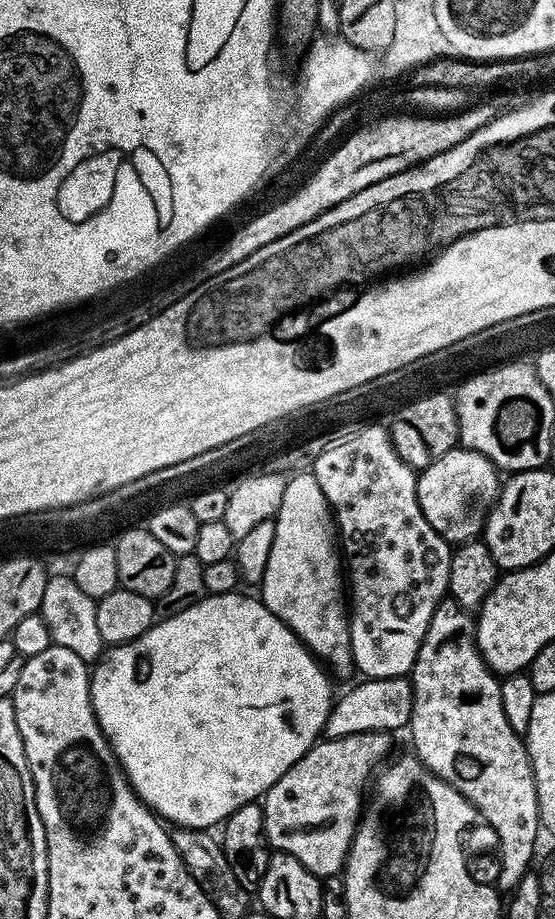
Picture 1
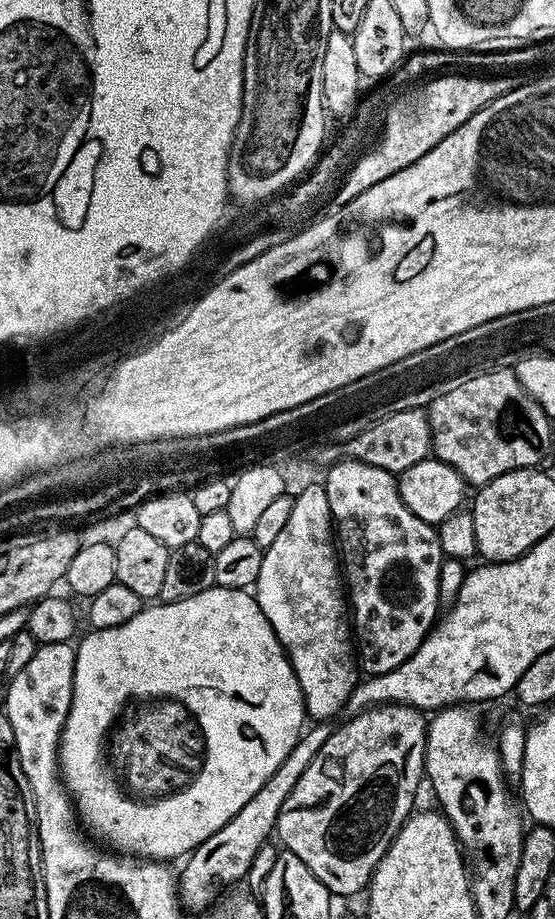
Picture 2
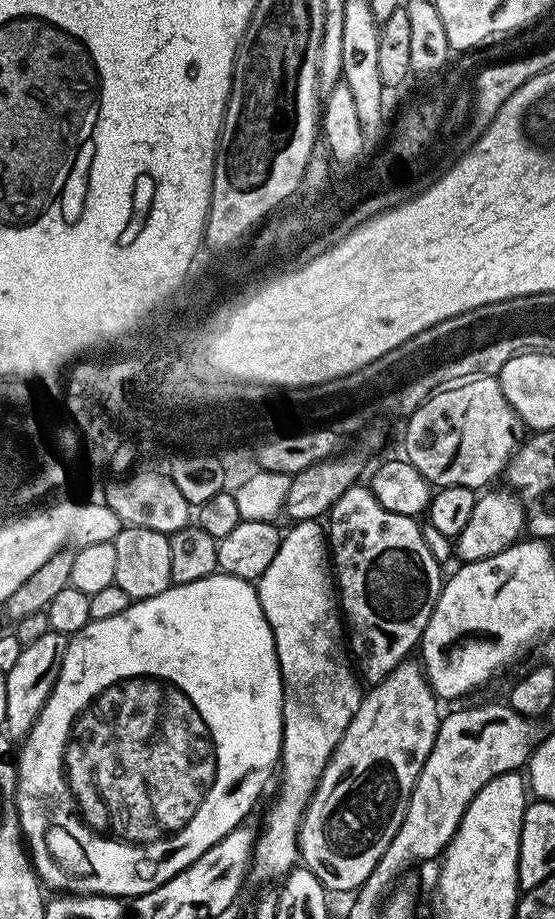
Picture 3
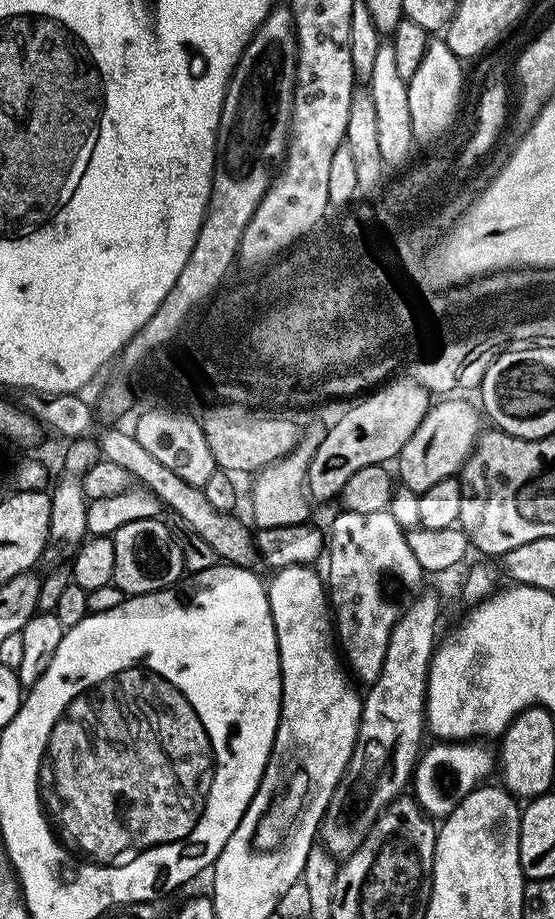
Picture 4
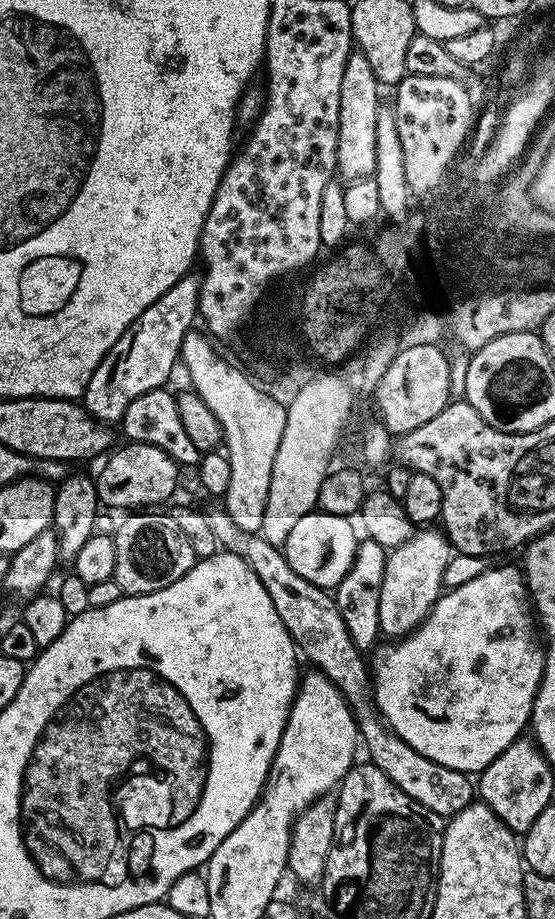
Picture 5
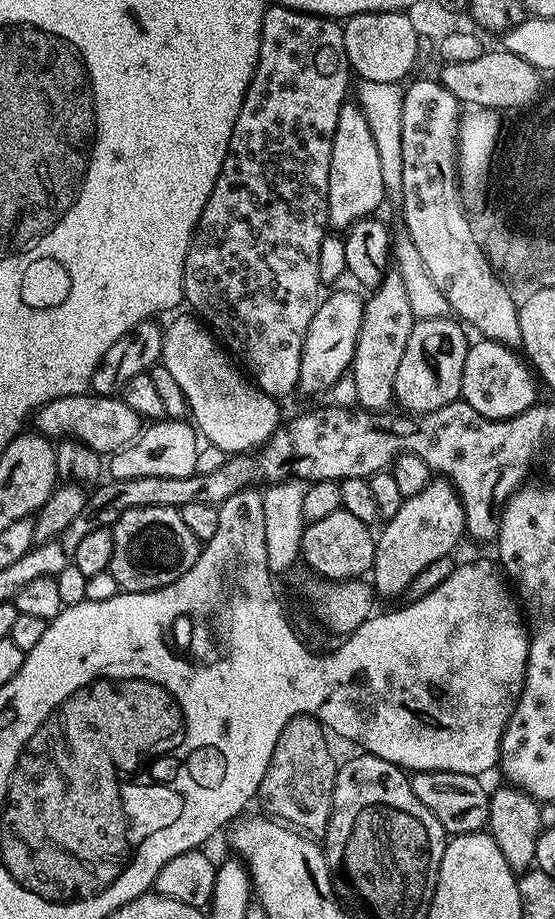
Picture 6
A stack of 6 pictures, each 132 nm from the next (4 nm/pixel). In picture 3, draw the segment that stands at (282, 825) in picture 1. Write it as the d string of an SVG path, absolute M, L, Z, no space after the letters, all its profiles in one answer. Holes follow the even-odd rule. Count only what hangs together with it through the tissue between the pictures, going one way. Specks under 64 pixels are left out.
M412 658L402 661L382 682L371 685L363 693L350 726L346 726L346 734L342 734L334 754L330 754L330 762L326 762L326 770L322 770L300 823L300 860L329 893L355 893L370 878L370 870L378 866L382 854L386 854L386 846L398 834L398 826L406 818L410 794L440 729L442 712L436 709L436 704L438 697L428 685L423 667Z

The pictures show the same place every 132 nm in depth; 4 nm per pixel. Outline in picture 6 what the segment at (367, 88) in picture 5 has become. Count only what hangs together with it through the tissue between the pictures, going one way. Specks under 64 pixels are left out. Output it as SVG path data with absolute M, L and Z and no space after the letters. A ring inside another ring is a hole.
M346 102L338 114L338 126L334 130L334 146L330 154L330 186L328 187L328 223L333 229L347 230L351 224L373 215L376 207L386 197L386 189L382 182L382 158L378 154L378 146L374 142L372 131L364 120L364 113L356 102Z

